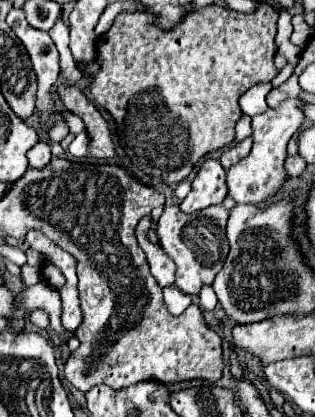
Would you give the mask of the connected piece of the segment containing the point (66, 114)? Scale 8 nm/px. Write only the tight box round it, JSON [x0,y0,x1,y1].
[59,107,85,135]

